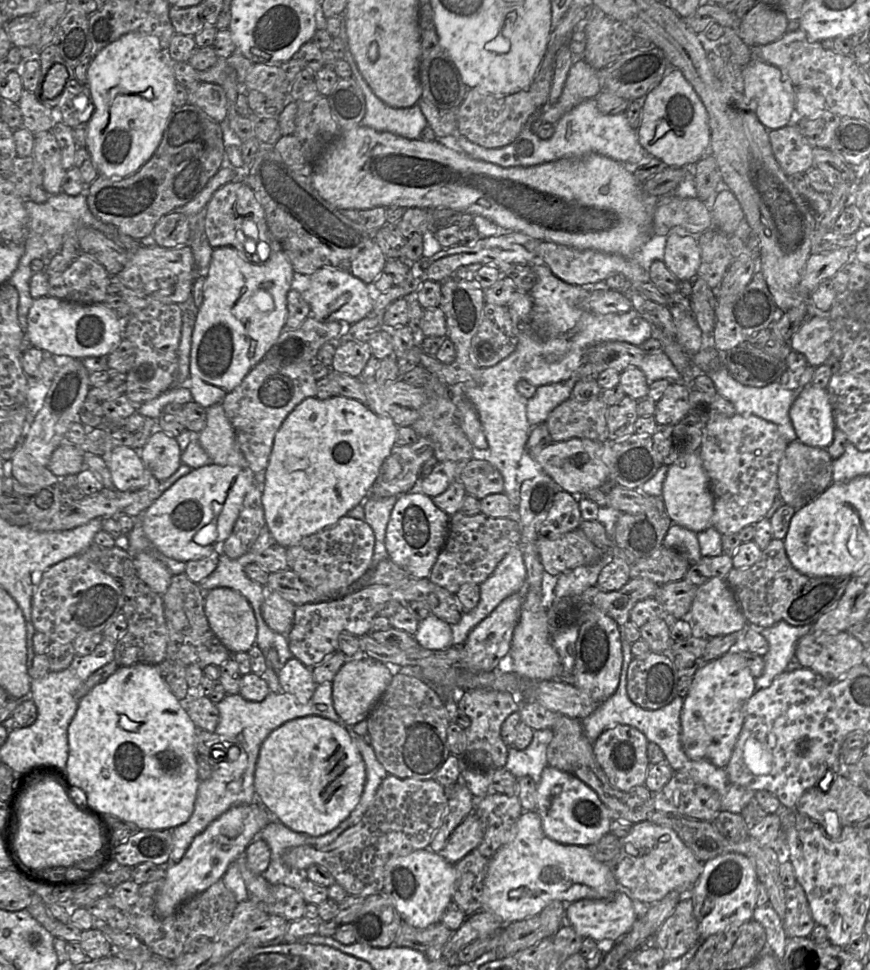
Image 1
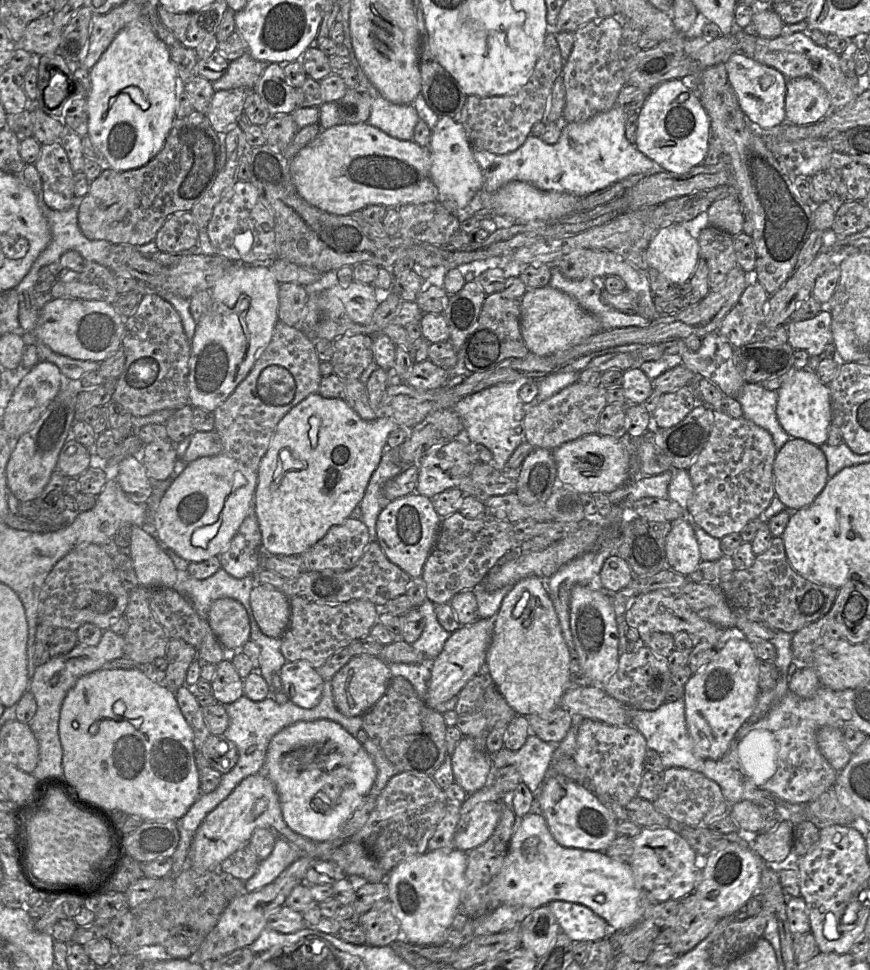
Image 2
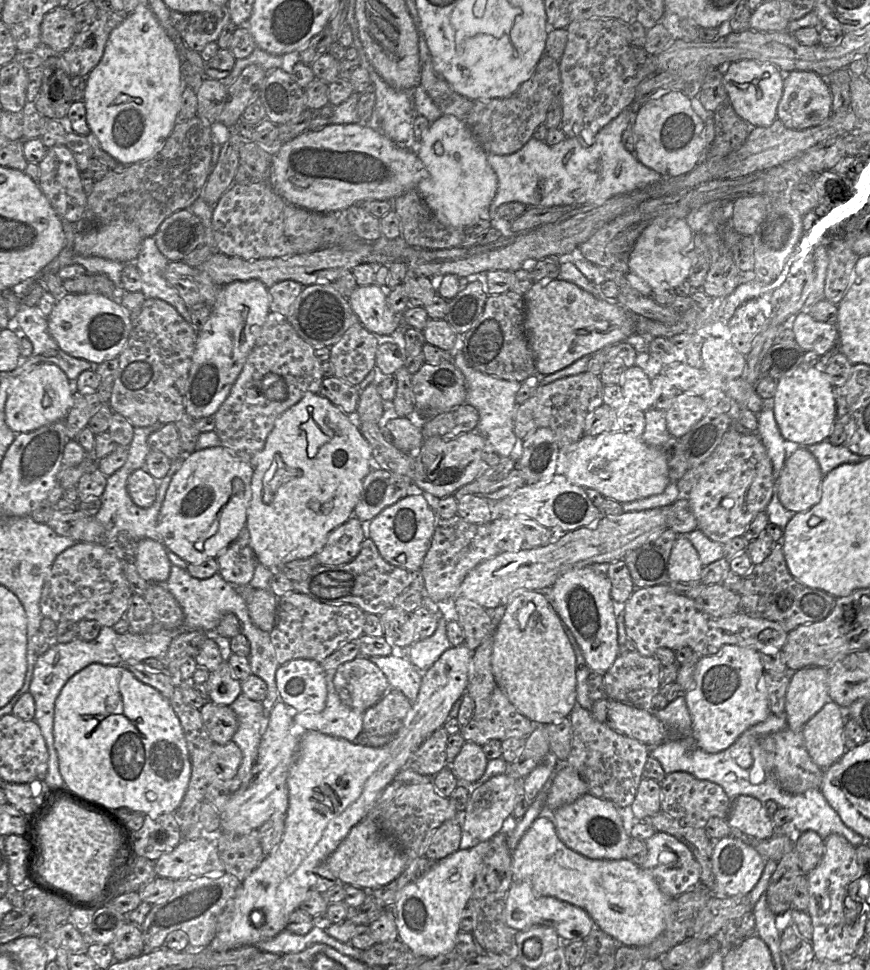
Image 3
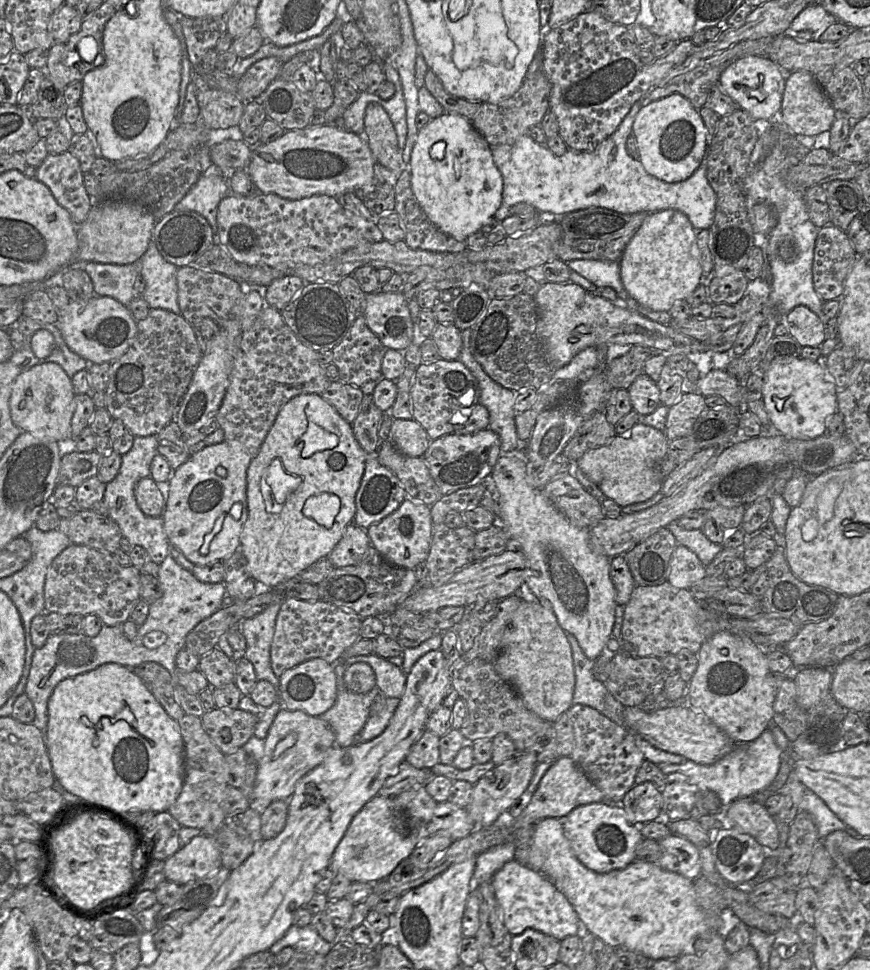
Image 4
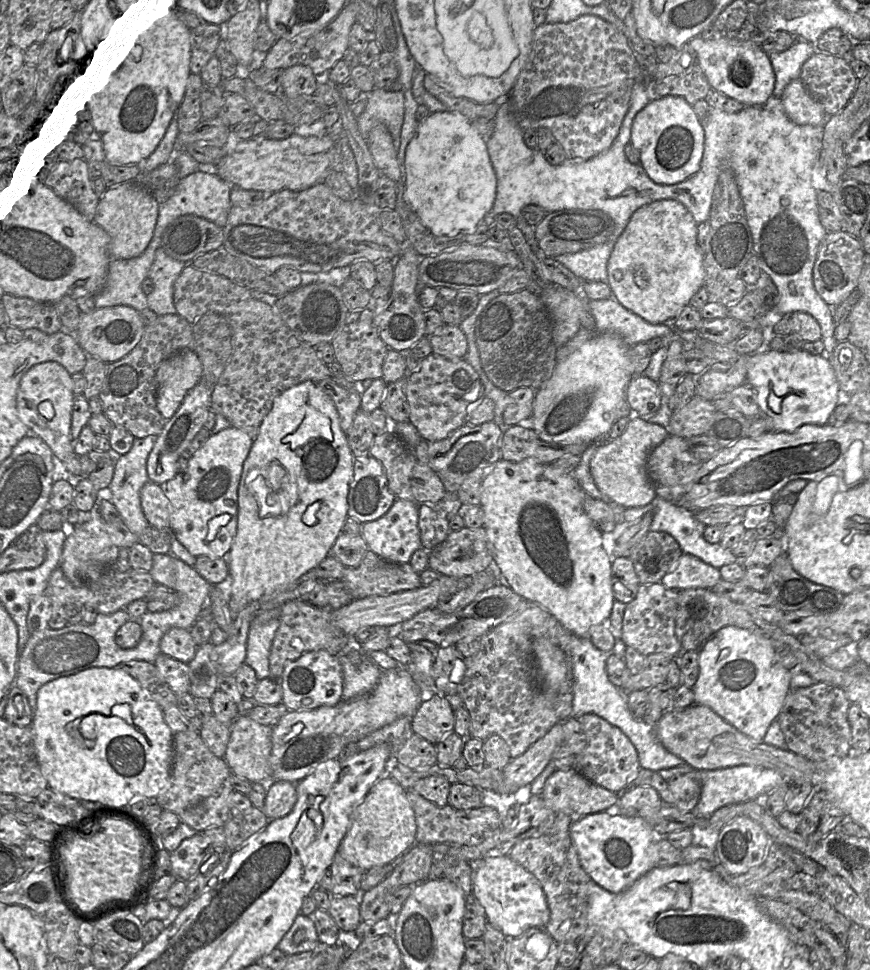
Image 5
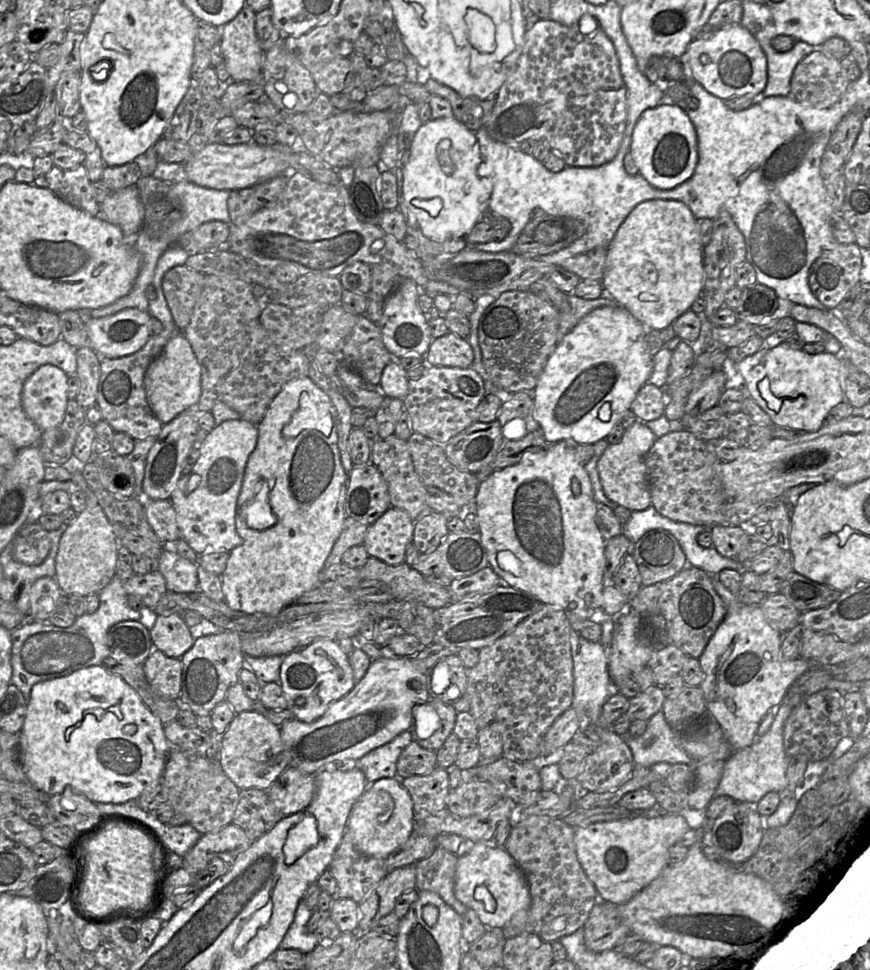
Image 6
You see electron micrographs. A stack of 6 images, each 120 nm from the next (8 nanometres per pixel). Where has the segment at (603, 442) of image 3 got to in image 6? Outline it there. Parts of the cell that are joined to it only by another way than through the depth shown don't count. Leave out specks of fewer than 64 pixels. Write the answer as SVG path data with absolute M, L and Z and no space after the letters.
M637 421L626 429L619 443L609 444L597 463L605 495L615 504L630 511L642 511L651 505L645 456L658 438L643 422L647 421Z

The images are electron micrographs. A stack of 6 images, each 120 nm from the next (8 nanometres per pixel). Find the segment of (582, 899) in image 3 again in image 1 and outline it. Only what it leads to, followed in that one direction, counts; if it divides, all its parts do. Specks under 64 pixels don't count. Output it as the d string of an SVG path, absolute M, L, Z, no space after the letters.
M523 811L511 839L490 860L483 883L482 910L498 916L504 925L538 915L550 902L610 899L620 891L609 866L596 860L585 846L558 843L547 837L536 811Z

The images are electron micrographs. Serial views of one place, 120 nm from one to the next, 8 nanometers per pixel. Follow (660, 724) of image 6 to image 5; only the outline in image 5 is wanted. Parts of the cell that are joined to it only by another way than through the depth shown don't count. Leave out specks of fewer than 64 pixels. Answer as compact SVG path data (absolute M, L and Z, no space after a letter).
M626 709L626 713L621 713L620 721L612 724L618 727L634 745L641 768L659 771L687 764L662 745L656 735L655 724L635 719L630 709Z

